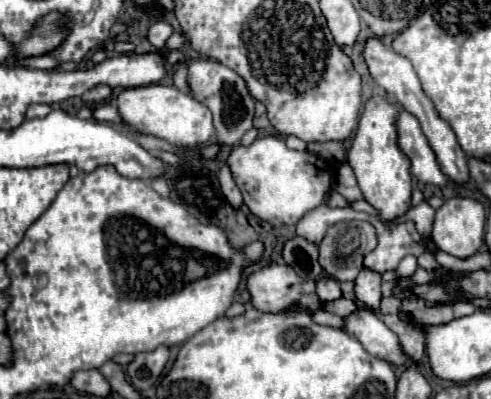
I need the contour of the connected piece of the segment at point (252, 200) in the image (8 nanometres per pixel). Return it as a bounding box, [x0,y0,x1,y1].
[226,136,334,228]

